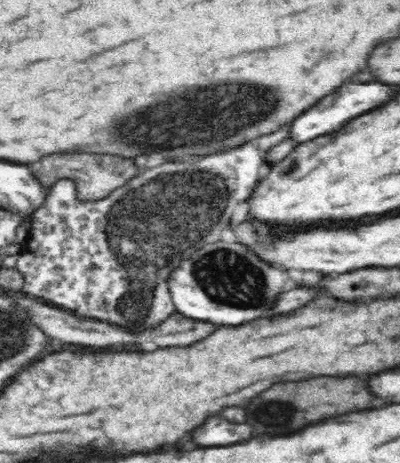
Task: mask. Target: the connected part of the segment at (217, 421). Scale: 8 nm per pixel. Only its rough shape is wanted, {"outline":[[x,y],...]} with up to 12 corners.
{"outline":[[211,416],[191,438],[201,446],[235,444],[253,436],[247,424]]}

